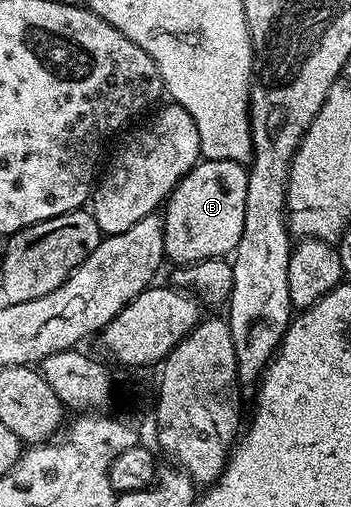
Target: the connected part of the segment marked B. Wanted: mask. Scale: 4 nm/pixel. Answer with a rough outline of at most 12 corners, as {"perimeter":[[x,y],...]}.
{"perimeter":[[203,159],[165,200],[172,264],[230,256],[248,168]]}

